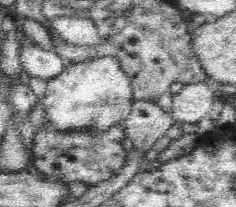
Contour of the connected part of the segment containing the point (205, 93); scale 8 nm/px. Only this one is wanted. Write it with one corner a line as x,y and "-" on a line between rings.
209,81
184,85
172,98
174,120
197,124
201,118
208,116
211,105
218,94
210,86

